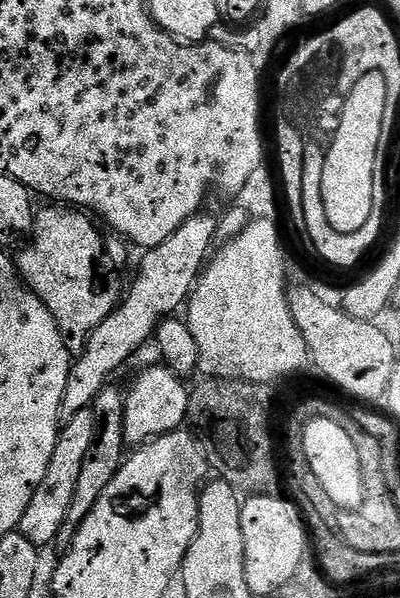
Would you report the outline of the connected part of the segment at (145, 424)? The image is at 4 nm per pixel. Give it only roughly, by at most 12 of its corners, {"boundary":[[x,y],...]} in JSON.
{"boundary":[[157,363],[125,393],[125,443],[176,433],[186,382]]}

